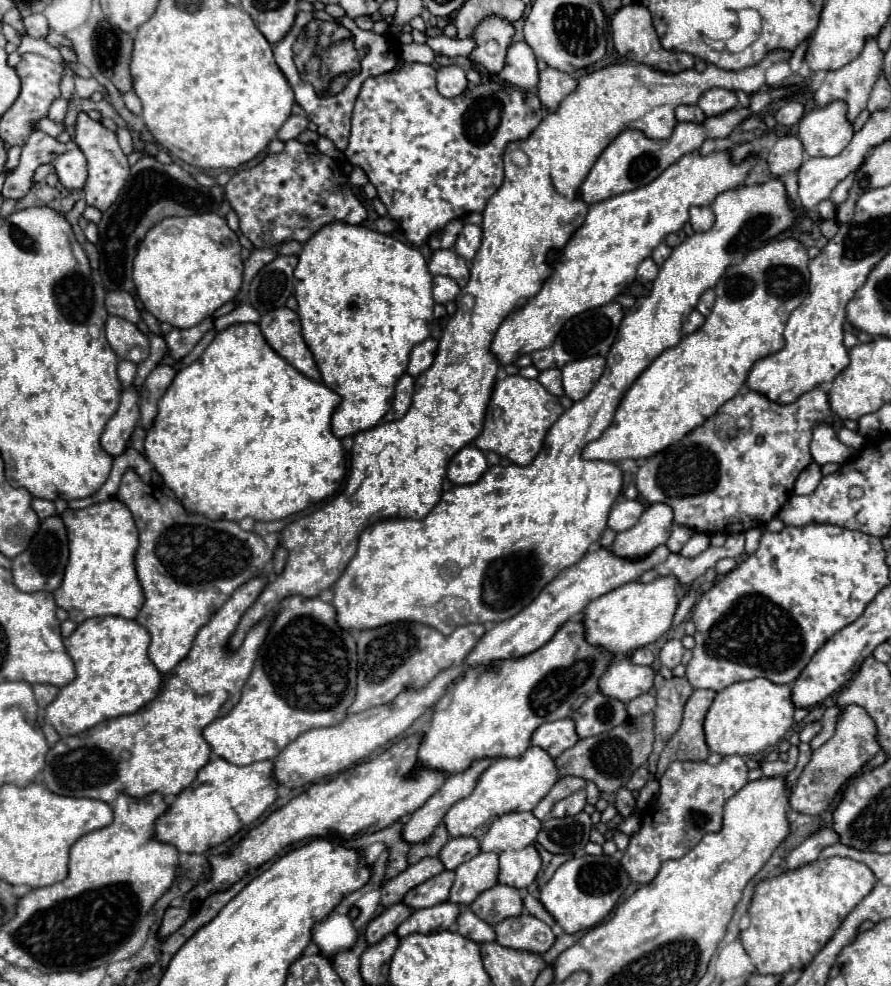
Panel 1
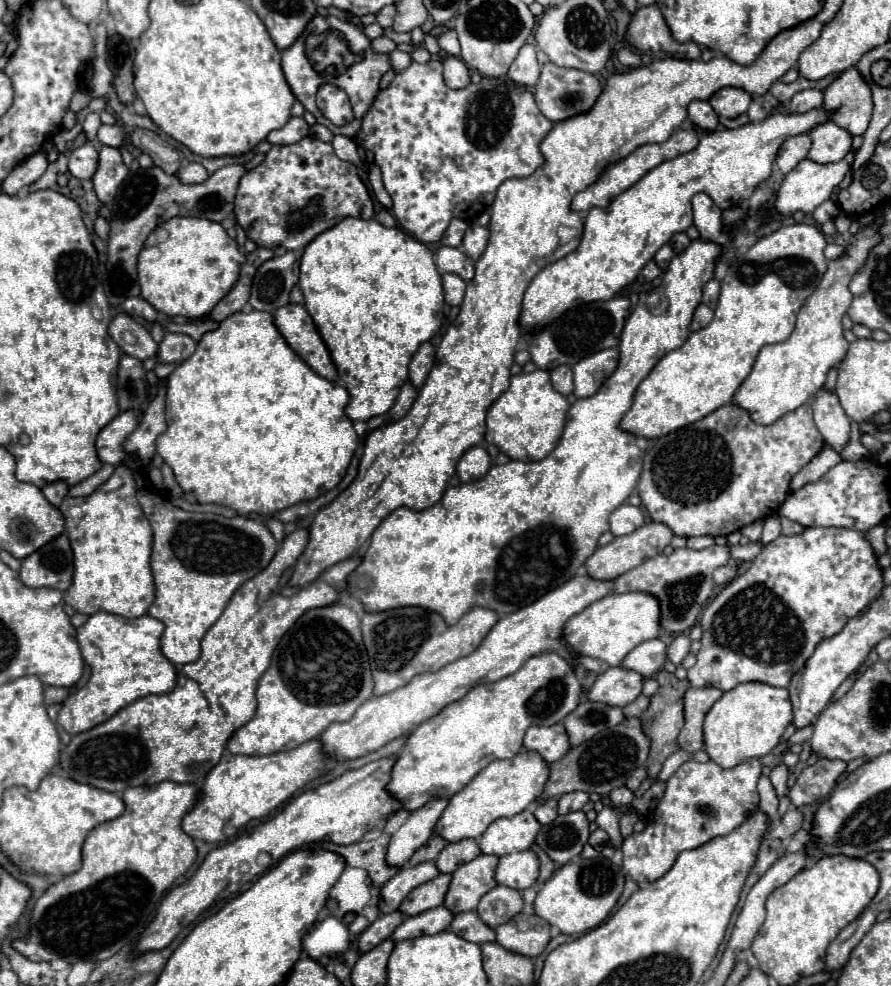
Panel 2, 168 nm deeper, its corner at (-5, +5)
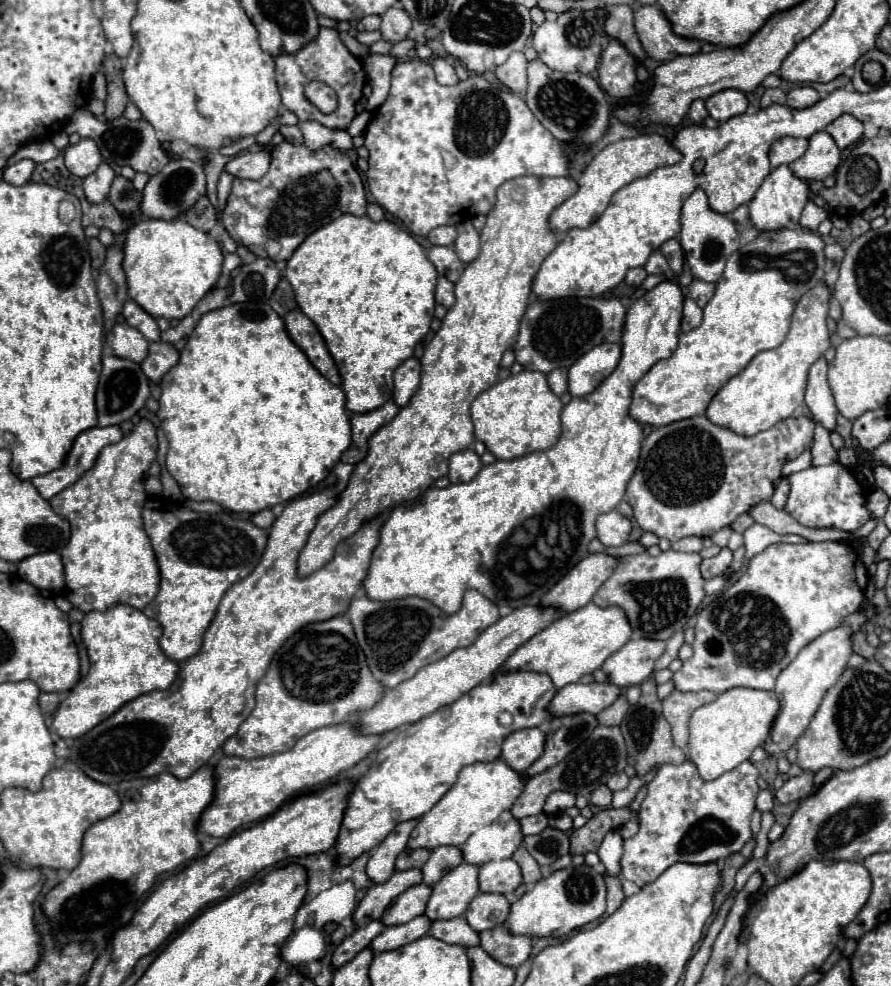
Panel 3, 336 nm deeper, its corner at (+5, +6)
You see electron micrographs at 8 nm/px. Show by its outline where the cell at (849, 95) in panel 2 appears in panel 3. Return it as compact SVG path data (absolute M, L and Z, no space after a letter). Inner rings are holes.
M852 115L838 117L824 131L828 135L832 135L832 139L836 141L836 145L838 145L840 151L844 151L846 147L850 147L850 145L854 145L856 141L862 139L862 123L858 119L854 119Z

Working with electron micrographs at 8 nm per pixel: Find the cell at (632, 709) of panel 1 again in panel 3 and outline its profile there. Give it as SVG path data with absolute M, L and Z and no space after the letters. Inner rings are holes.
M622 693L610 707L606 707L604 711L600 711L600 713L596 715L596 719L598 719L600 725L606 725L606 727L620 725L622 719L624 719L624 715L626 715L626 711L628 711L628 707L630 707L630 703L628 703L626 695Z

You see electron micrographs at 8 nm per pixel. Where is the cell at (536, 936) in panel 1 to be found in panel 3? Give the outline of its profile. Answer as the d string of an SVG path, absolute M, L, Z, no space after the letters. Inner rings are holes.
M504 925L480 933L480 947L498 963L512 969L520 967L532 951L532 939L528 935L510 935Z

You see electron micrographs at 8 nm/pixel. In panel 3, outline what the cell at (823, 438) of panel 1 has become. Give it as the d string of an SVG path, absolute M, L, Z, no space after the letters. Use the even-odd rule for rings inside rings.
M820 357L808 373L808 387L806 387L806 405L810 407L816 421L820 421L828 431L836 427L836 403L826 379L828 361Z

